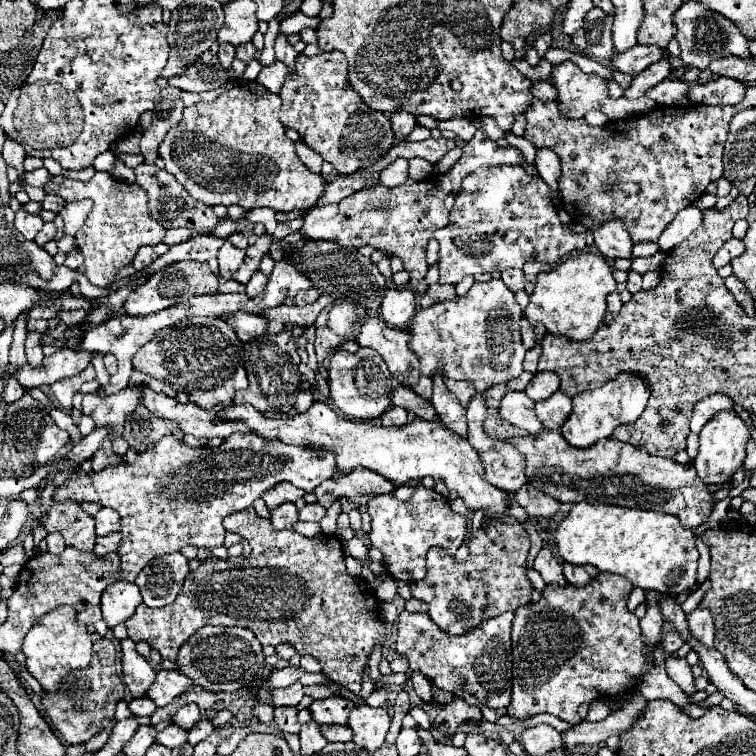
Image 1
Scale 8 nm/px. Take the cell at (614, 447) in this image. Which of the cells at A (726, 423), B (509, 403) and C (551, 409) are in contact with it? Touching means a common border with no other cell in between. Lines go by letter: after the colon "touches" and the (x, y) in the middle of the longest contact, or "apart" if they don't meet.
A: touches (697, 474)
B: touches (538, 434)
C: touches (552, 429)

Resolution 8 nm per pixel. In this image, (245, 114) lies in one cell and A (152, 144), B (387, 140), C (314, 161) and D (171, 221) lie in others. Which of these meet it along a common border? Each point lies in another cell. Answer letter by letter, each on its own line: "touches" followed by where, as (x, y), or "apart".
A: touches (171, 128)
B: touches (279, 112)
C: touches (303, 161)
D: touches (186, 188)

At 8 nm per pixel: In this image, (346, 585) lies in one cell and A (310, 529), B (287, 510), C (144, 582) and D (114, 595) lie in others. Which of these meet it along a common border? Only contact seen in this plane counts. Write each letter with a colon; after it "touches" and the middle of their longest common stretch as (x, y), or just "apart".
A: touches (304, 535)
B: touches (277, 529)
C: touches (173, 601)
D: touches (134, 612)

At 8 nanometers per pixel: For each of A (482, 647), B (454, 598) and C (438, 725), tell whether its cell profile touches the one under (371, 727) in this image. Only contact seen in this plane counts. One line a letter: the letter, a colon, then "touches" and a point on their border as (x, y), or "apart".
A: apart
B: apart
C: apart

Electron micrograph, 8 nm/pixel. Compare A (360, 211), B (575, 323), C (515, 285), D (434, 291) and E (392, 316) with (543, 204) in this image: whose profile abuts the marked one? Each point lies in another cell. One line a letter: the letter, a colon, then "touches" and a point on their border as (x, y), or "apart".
A: touches (460, 188)
B: touches (573, 253)
C: touches (511, 267)
D: touches (447, 283)
E: apart

